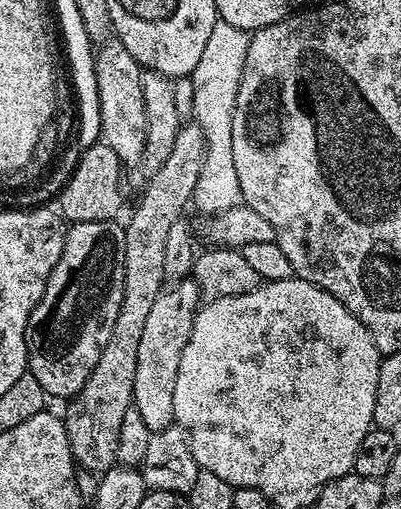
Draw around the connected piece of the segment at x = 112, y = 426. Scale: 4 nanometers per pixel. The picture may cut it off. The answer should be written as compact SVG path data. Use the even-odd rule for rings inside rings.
M193 122L183 123L176 134L176 142L168 158L160 166L156 174L146 181L146 189L142 192L142 201L134 208L130 221L125 221L124 227L124 298L120 298L120 314L116 314L116 326L112 326L112 334L108 337L108 346L104 346L104 354L100 354L100 362L96 362L96 370L84 382L84 390L76 394L65 405L64 419L70 449L74 455L75 465L95 474L107 472L116 464L116 445L120 439L120 425L124 414L131 408L133 398L133 383L136 375L136 358L139 353L140 338L147 323L148 314L156 303L156 298L163 292L167 279L164 274L164 250L167 248L168 233L172 230L172 222L183 219L186 204L193 201L196 190L196 178L200 178L200 166L204 166L204 130Z

